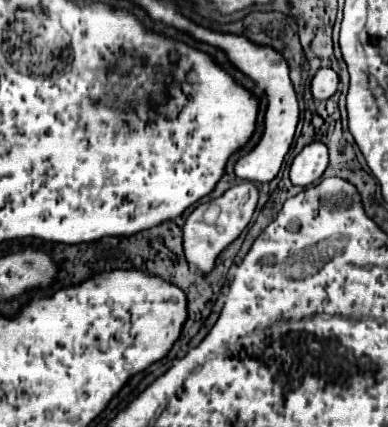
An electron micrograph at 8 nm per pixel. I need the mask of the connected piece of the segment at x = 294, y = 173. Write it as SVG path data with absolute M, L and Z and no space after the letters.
M314 141L306 145L292 161L290 181L298 187L308 187L322 177L328 167L328 149L324 143Z

